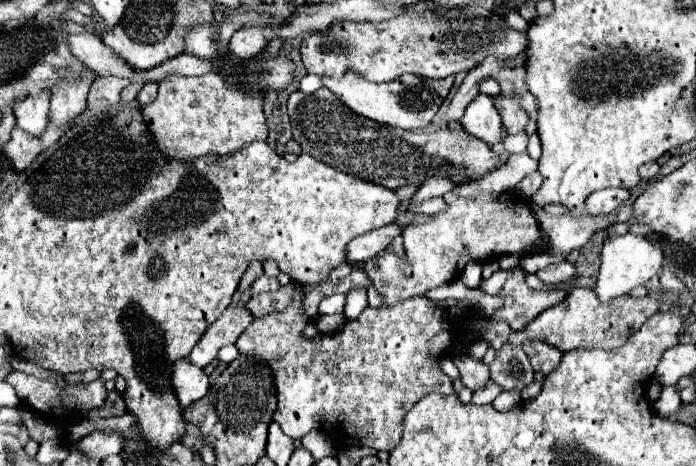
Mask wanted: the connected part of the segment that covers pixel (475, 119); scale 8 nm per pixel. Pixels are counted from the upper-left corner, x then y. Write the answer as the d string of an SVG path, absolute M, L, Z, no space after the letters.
M477 95L467 105L461 123L469 135L479 137L489 145L501 141L501 115L495 107L495 99L489 95Z

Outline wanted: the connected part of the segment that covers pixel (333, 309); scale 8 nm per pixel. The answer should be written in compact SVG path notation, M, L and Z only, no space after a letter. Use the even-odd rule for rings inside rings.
M331 295L325 297L319 305L319 315L333 315L333 313L343 313L345 305L345 295Z

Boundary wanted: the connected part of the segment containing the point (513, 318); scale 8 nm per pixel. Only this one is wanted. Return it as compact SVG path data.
M515 273L505 281L499 295L505 299L503 307L499 307L491 319L505 321L513 331L521 331L531 319L535 319L545 309L559 305L565 299L563 291L535 291L525 283L523 273Z

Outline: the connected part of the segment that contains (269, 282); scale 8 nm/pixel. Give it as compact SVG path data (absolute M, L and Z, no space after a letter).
M267 275L259 277L253 285L251 285L251 295L257 295L257 293L265 293L265 291L277 291L281 287L281 283L277 279L271 279Z

